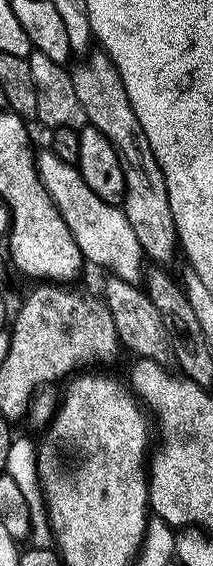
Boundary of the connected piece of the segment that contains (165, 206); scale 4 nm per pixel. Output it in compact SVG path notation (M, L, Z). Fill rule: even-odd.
M101 50L94 51L89 58L86 64L72 69L75 94L79 94L83 110L87 110L89 124L97 128L99 134L115 146L115 154L119 154L119 166L123 166L123 178L127 178L123 207L135 229L135 238L139 238L139 246L143 246L146 257L152 263L153 260L157 263L154 265L169 266L165 264L179 256L179 237L169 201L167 178L159 166L159 158L155 158L155 150L151 150L151 142L147 142L147 133L131 106L131 98L127 98L127 86L123 86L123 78L113 60Z

